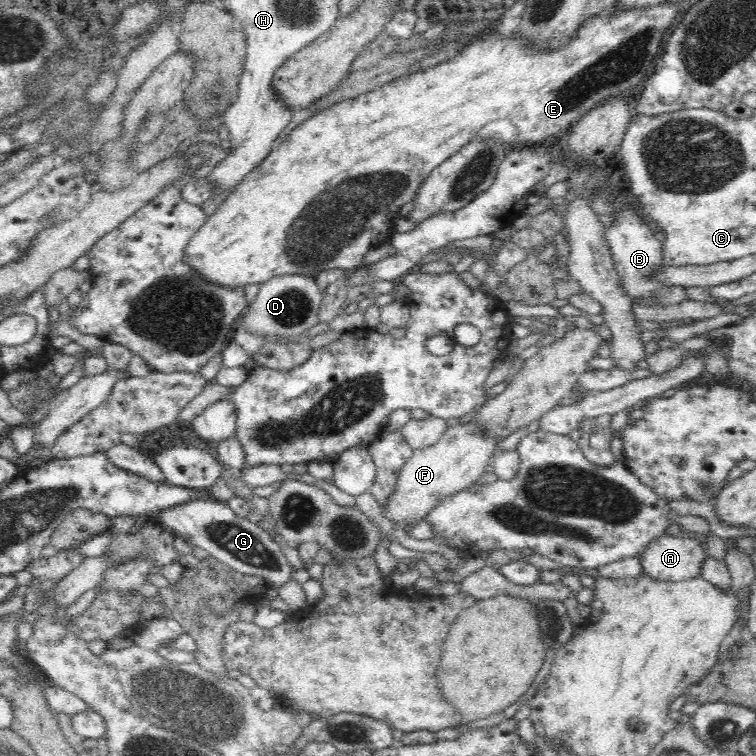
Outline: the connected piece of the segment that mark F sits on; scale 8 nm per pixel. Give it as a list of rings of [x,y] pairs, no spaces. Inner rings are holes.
[[[473,421],[448,425],[447,431],[436,444],[414,451],[403,464],[394,492],[383,510],[384,516],[402,527],[406,524],[416,526],[418,522],[424,521],[426,514],[442,504],[442,500],[470,488],[486,473],[485,468],[490,464],[498,442],[500,440],[489,438],[483,428]]]

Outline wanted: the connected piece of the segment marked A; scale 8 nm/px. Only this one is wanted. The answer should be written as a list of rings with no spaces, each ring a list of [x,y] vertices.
[[[665,534],[654,538],[638,557],[644,575],[656,580],[682,582],[701,576],[702,562],[708,556],[705,547],[696,539]]]

